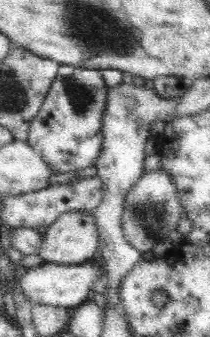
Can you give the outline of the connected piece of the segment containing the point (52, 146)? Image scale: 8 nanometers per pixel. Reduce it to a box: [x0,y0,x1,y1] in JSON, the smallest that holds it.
[25,64,108,174]

